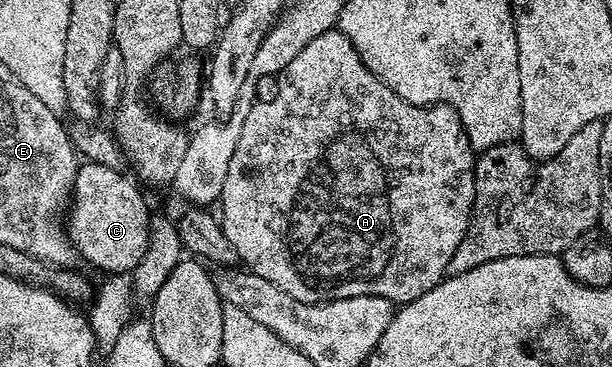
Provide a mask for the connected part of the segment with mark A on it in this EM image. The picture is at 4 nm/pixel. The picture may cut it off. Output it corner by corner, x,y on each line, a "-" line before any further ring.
340,28
326,31
322,36
318,36
318,40
310,40
310,44
306,44
306,48
302,48
298,52
298,56
294,56
294,60
290,60
290,64
283,74
279,75
279,79
280,86
284,90
284,178
274,178
276,182
272,180
272,182
266,182
264,186
246,186
246,176
244,178
240,176
240,170
242,170
244,162
242,162
242,156
238,156
240,160
230,162
230,169
226,171
226,184
222,184
222,192
220,193
220,201
218,203
218,210
221,210
219,210
220,226
226,232
226,240
230,240
230,244
234,244
234,252
237,259
251,273
262,276
262,280
270,280
270,284
282,288
282,292
286,292
286,296
294,296
294,300
302,300
303,302
331,302
334,298
349,298
350,296
382,296
386,300
393,302
393,304
403,304
418,300
418,296
430,292
430,288
434,288
438,283
443,282
448,274
450,256
454,256
458,244
462,244
462,236
466,236
468,231
468,225
472,219
472,205
476,195
477,155
474,153
470,140
466,136
464,125
456,109
443,104
415,106
406,100
402,100
402,96
398,96
389,86
382,84
382,80
378,80
378,76
374,76
374,72
370,72
370,68
366,68
366,64
358,56
354,44
344,35
343,29

